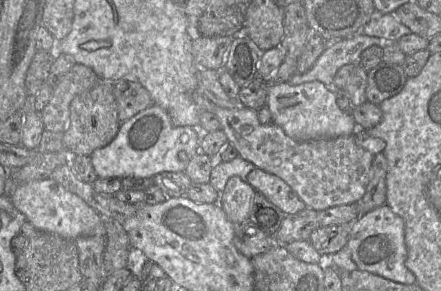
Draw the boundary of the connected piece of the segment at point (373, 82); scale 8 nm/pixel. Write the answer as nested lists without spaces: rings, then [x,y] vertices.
[[[382,61],[367,72],[367,101],[379,106],[383,101],[398,94],[407,79],[401,65]]]

